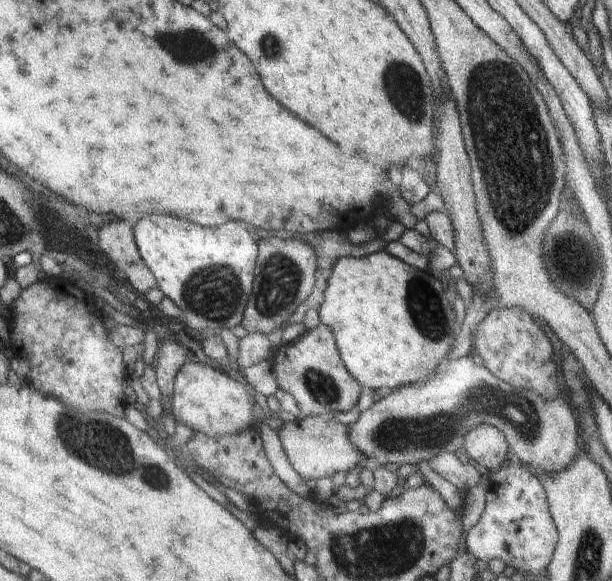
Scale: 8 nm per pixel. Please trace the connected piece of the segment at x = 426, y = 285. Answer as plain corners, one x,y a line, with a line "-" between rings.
383,250
367,254
362,258
342,257
337,262
337,265
332,269
331,277
324,291
325,300
319,306
320,318
322,323
330,327
331,331
334,332
339,351
342,354
347,369
351,372
351,375
355,376
355,379
358,380
362,387
368,387
368,389
371,389
377,395
378,391
381,391
382,388
395,389
415,383
415,381
421,382
430,376
441,362
446,360
445,357
449,355
449,351
453,347
454,334
458,331
460,323
455,318
452,301
445,289
444,283
431,275
427,275
425,271
415,269
415,267
399,261
396,257
387,255

